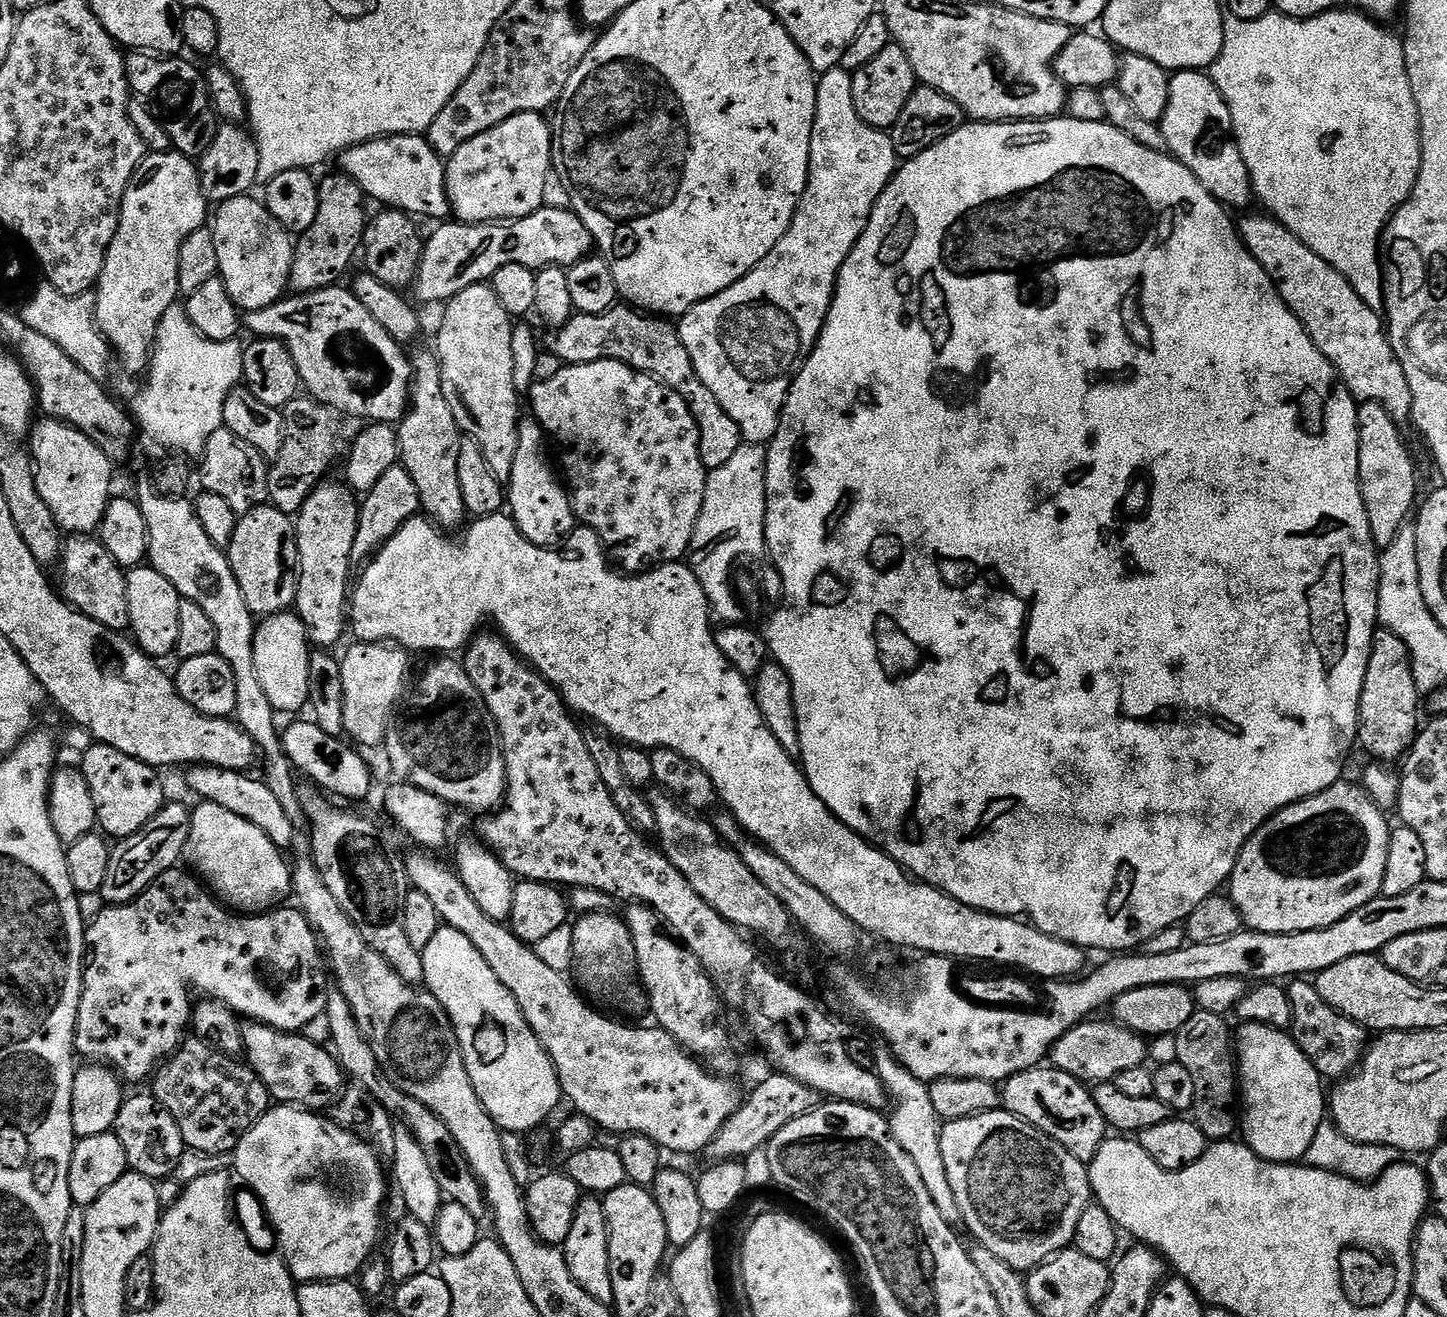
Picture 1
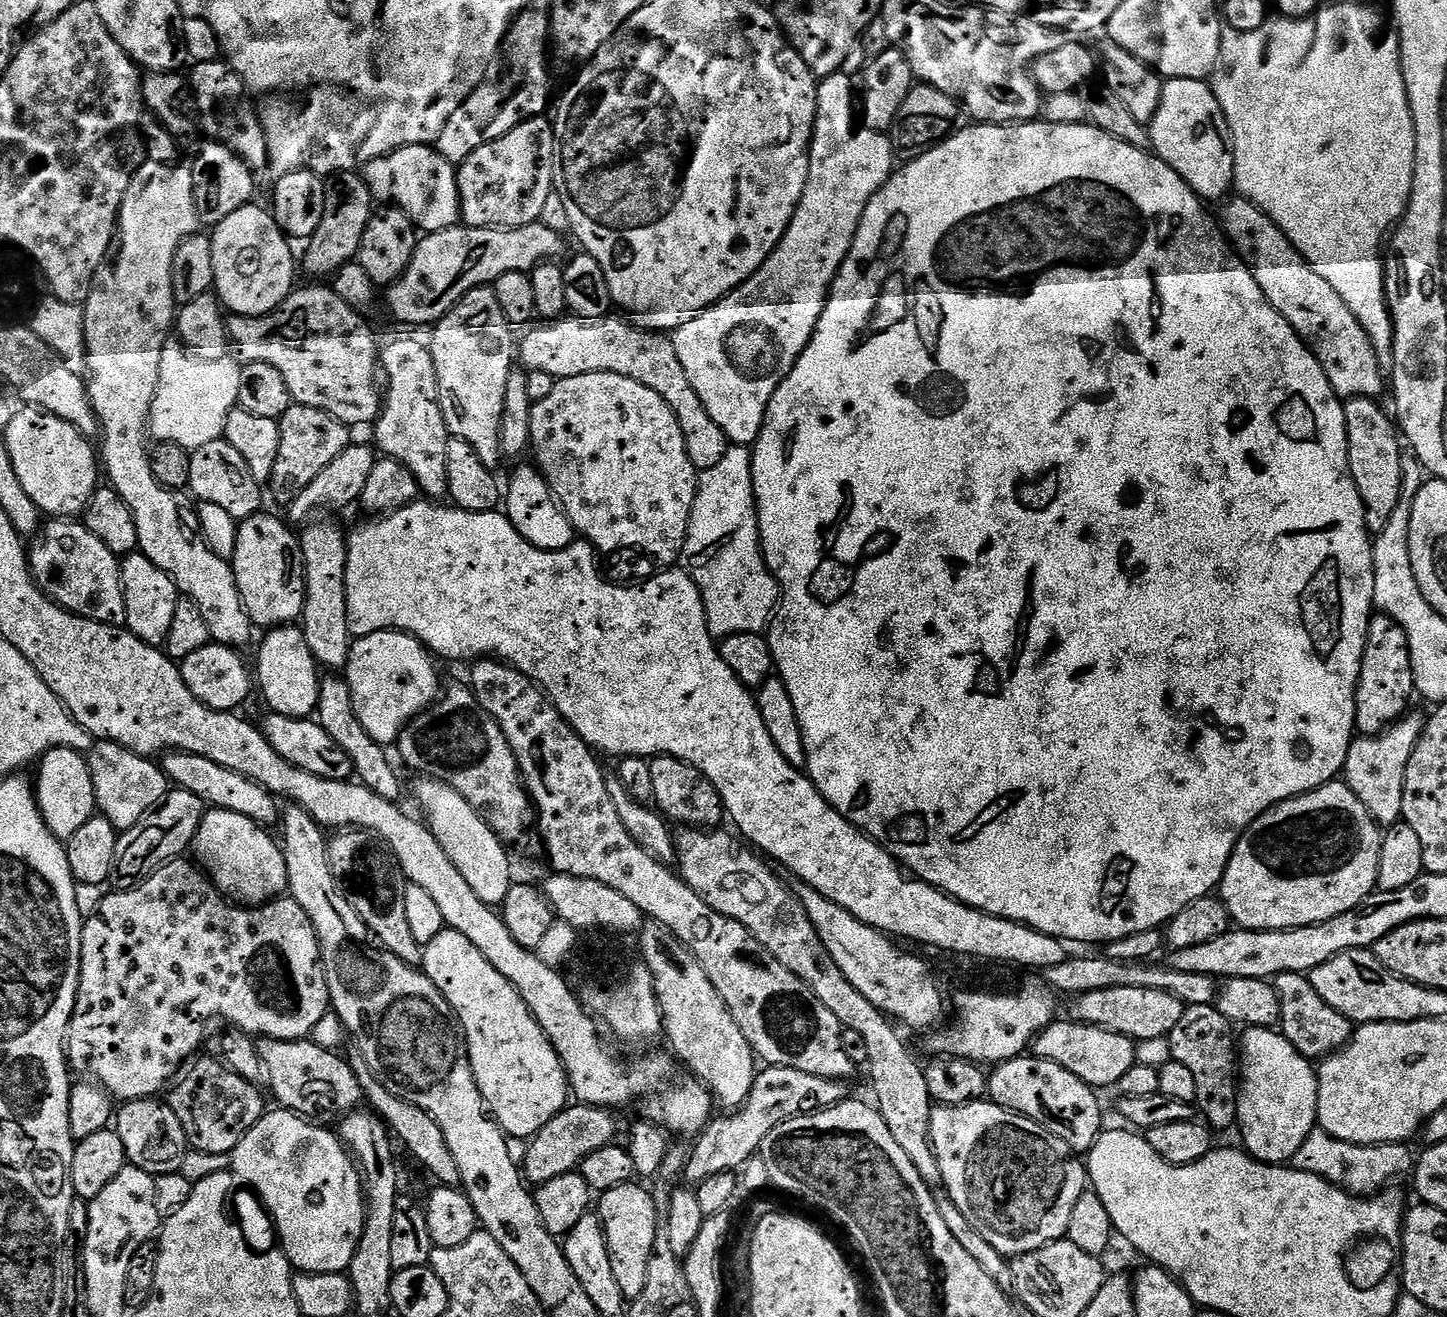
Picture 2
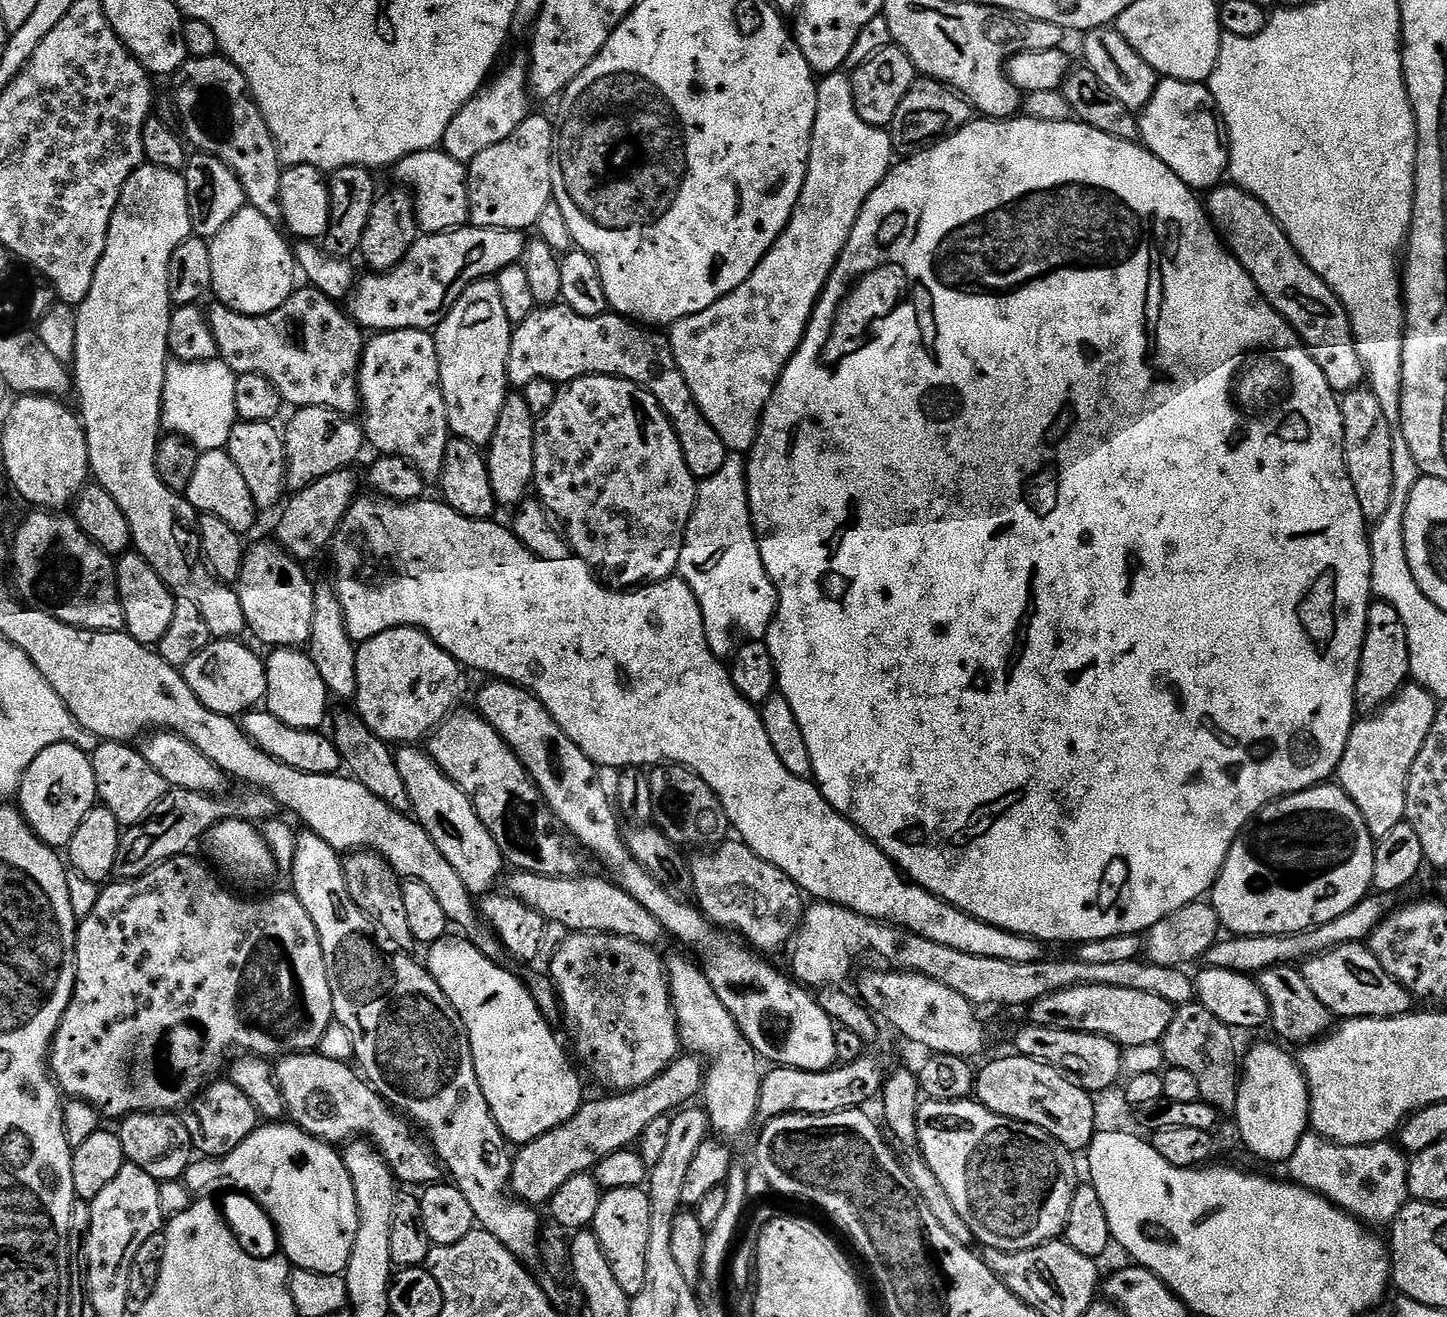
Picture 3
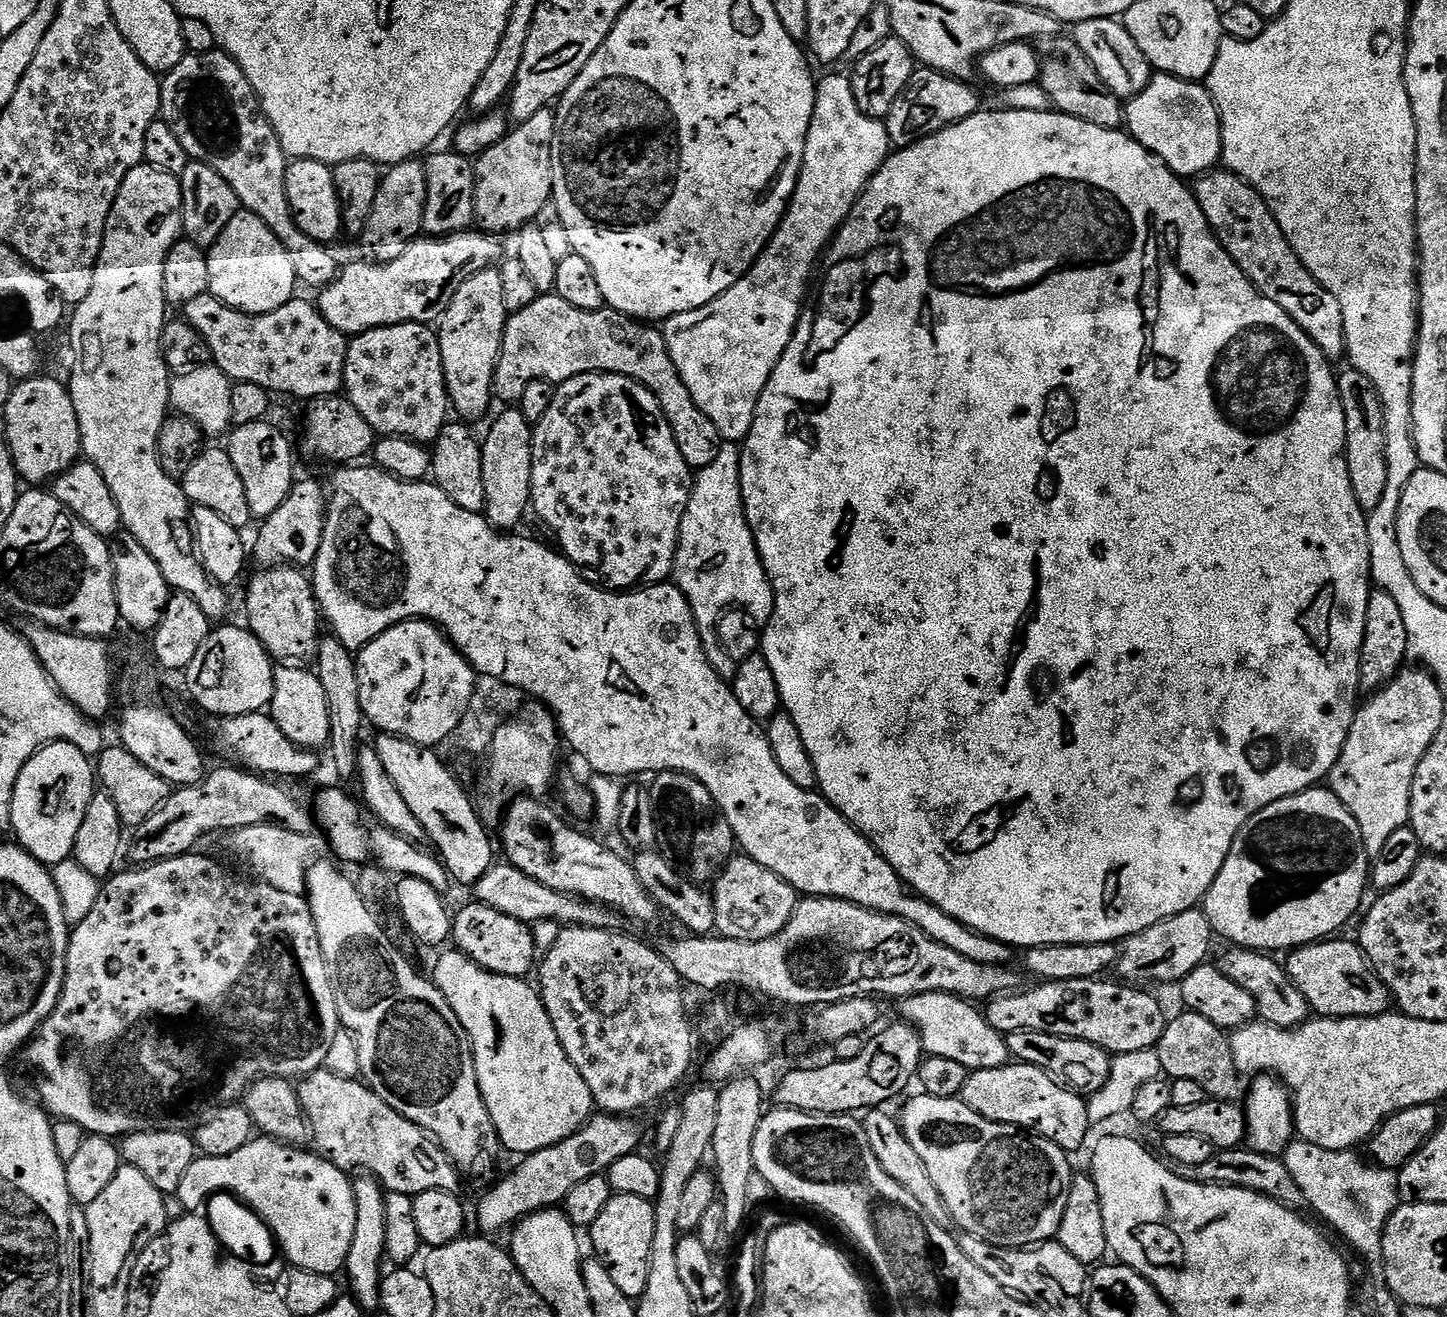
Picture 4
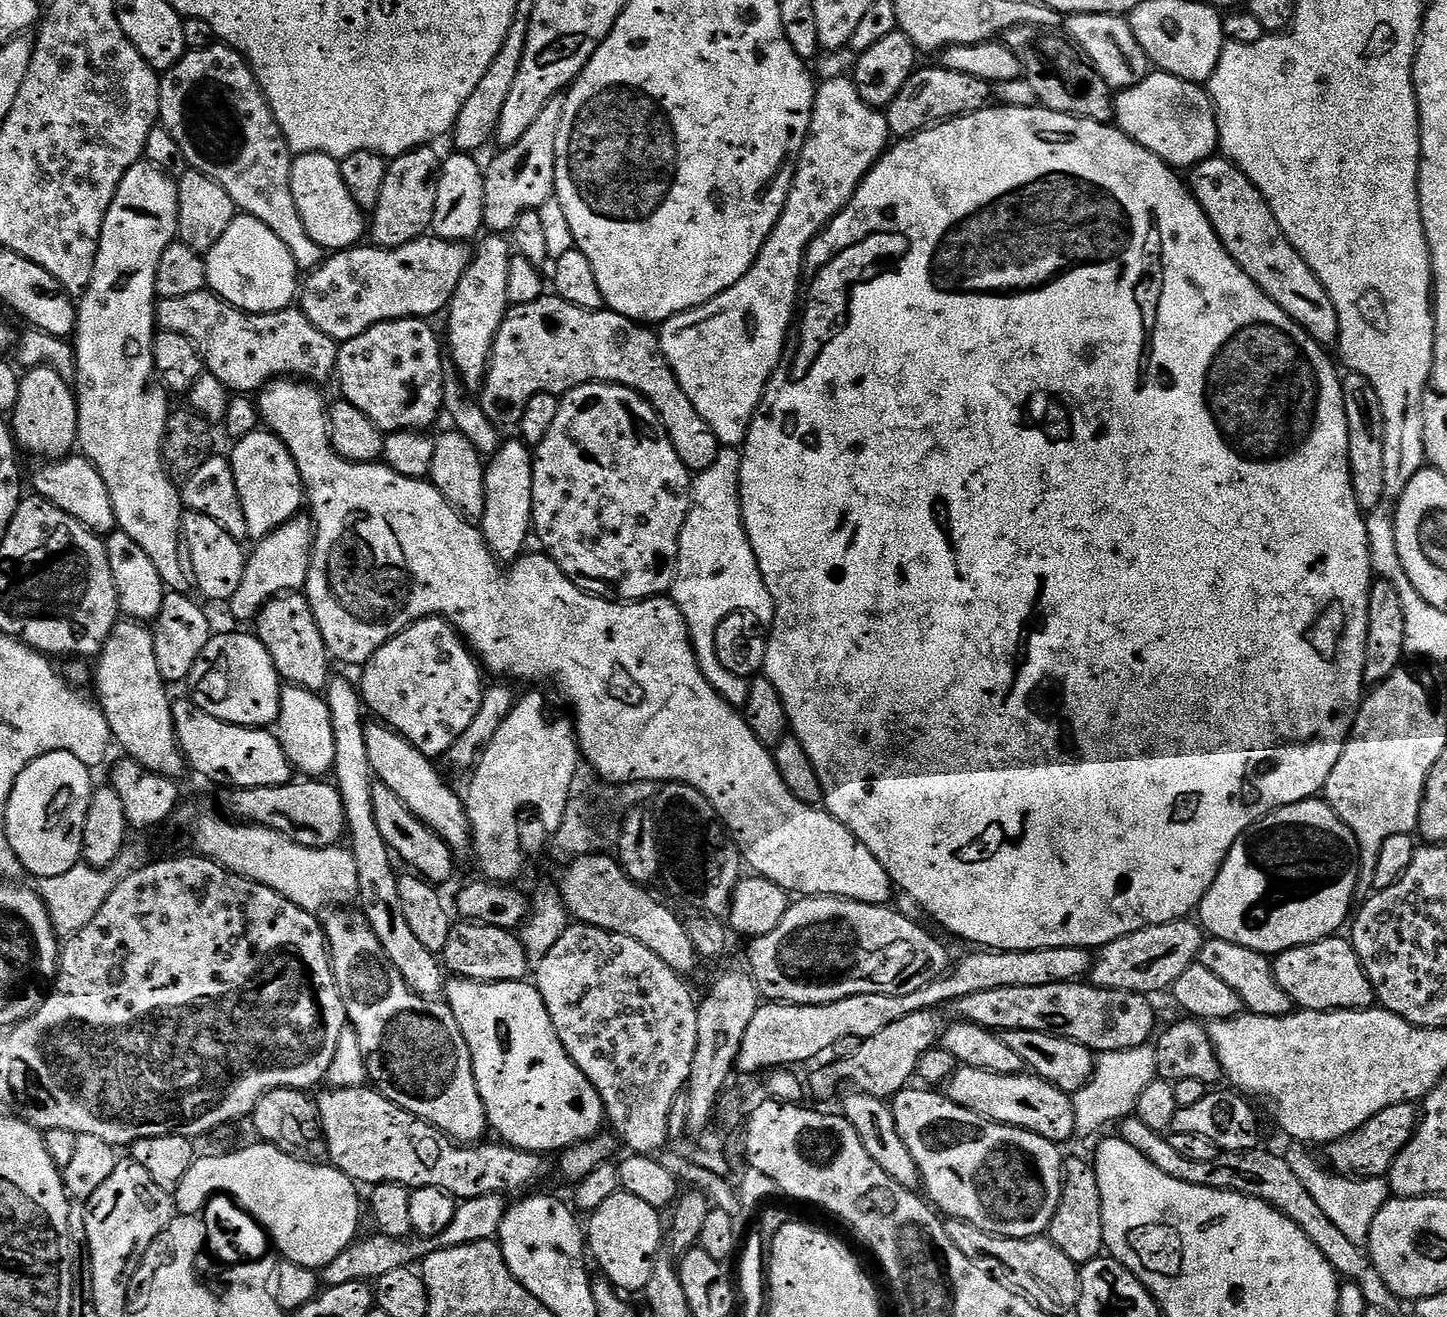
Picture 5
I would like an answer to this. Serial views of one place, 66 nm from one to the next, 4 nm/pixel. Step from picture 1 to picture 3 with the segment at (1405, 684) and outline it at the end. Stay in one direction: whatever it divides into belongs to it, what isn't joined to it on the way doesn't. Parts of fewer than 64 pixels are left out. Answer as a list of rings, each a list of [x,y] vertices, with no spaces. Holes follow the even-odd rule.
[[[1376,600],[1368,606],[1368,629],[1360,655],[1360,668],[1356,671],[1356,711],[1376,714],[1399,694],[1410,680],[1410,646],[1406,626],[1398,618],[1398,610],[1385,600]]]

